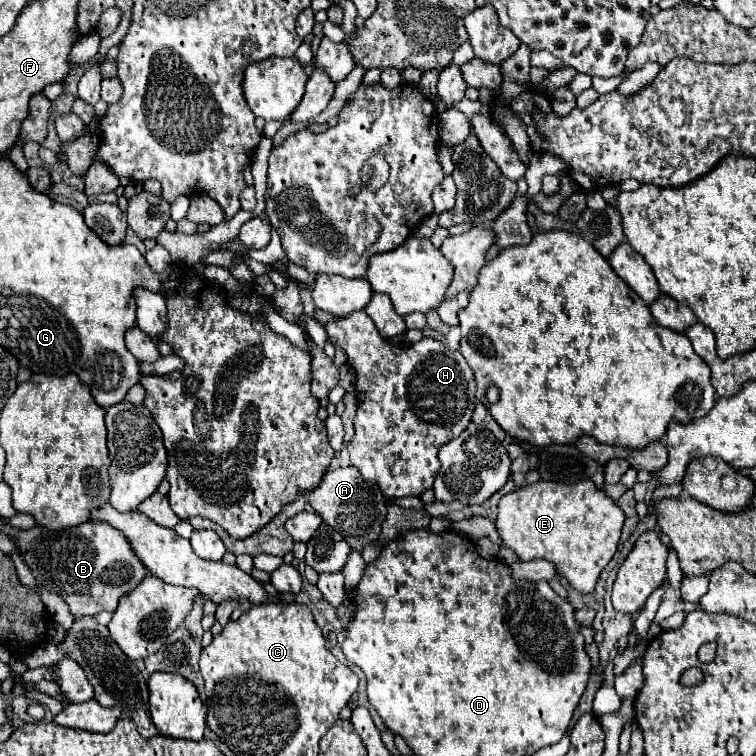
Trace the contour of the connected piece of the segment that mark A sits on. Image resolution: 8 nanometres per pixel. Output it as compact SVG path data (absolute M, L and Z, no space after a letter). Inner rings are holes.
M330 468L320 486L308 492L308 502L320 516L324 516L328 526L344 536L352 550L362 552L366 544L374 544L380 538L380 528L386 518L386 498L378 484L372 484L360 476L358 468Z

